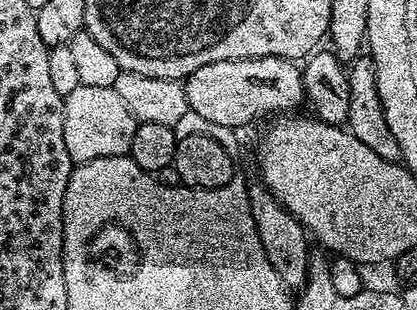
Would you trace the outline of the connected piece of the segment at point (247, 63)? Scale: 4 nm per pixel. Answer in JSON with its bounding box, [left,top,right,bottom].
[183,57,305,129]

